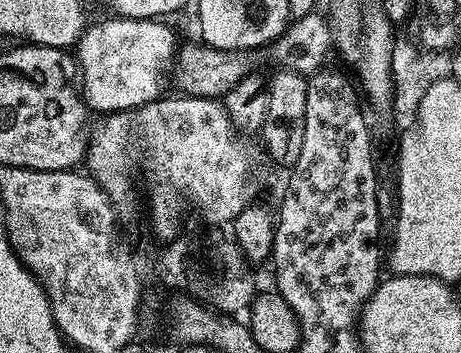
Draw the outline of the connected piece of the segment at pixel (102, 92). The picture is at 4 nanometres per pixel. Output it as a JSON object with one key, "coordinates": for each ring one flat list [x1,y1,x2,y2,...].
{"coordinates":[[109,17,103,23,91,22,76,44,76,58,80,64,80,90,86,106,91,112,113,113,115,111,133,111,156,99,163,98,162,86,166,83,166,75,171,74,176,63,176,52,180,47,180,39,174,36,169,22,162,19,123,19]]}

